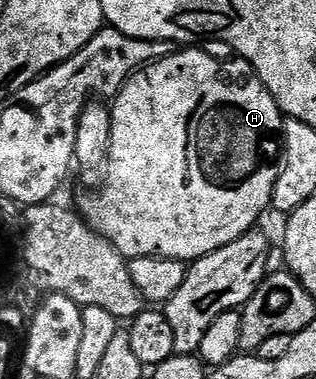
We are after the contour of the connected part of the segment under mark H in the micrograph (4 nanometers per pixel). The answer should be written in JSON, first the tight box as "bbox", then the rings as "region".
{"bbox":[78,47,285,263],"region":[[[184,47],[174,51],[168,57],[151,62],[143,69],[132,74],[120,92],[114,98],[112,110],[112,142],[108,152],[108,169],[104,180],[84,202],[78,206],[85,221],[96,232],[101,233],[116,250],[125,257],[176,257],[179,261],[191,263],[199,257],[210,255],[230,243],[234,243],[244,234],[253,232],[256,220],[272,203],[272,188],[280,174],[282,164],[282,134],[284,132],[285,114],[280,112],[278,103],[270,95],[267,87],[252,72],[252,66],[243,59],[232,59],[229,65],[220,65],[216,57],[203,53],[196,47]]]}

